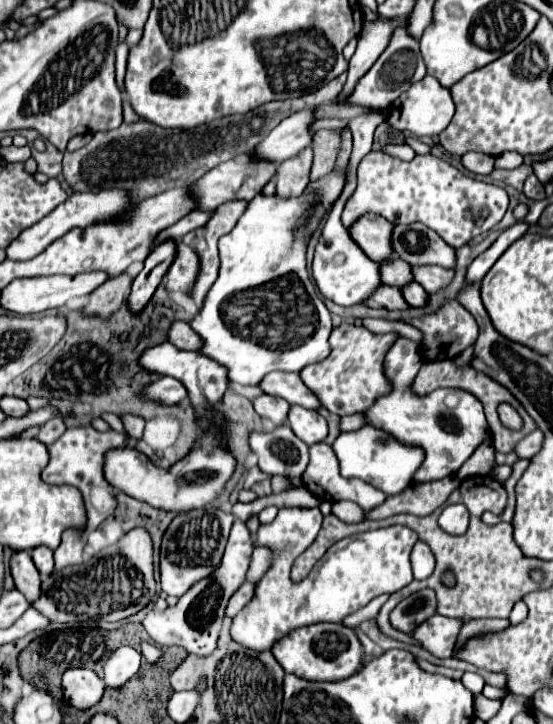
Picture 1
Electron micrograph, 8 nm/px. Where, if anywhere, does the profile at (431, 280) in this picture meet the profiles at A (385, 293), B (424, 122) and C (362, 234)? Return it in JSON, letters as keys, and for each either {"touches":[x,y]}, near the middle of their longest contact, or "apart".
{"A":"apart","B":"apart","C":"apart"}

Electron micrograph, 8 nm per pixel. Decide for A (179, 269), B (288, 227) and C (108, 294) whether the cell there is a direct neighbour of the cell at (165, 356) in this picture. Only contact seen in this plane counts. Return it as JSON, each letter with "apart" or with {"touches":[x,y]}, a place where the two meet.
{"A":"apart","B":{"touches":[215,362]},"C":"apart"}

